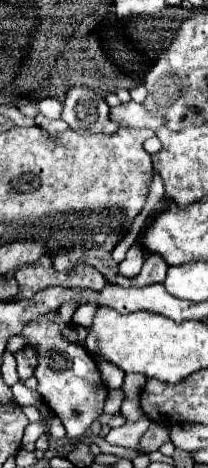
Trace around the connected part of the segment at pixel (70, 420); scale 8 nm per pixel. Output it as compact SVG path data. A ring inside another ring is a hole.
M57 312L47 314L37 322L31 322L23 330L23 334L29 336L29 344L37 346L39 354L39 366L35 370L35 378L39 382L37 392L41 394L45 404L55 412L55 416L61 418L67 430L67 438L75 440L81 438L81 434L85 434L91 428L91 424L103 414L107 386L103 384L97 362L95 358L91 358L87 348L81 344L71 344L61 336L63 324L53 322L55 316Z

